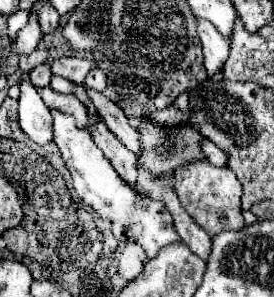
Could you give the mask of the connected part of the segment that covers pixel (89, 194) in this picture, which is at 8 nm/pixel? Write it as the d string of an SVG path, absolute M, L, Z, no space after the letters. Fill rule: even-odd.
M52 111L52 117L54 117L54 141L62 153L66 169L72 175L74 191L86 205L90 205L100 215L100 219L122 225L124 235L130 237L134 243L138 243L144 249L144 253L148 255L148 259L154 259L162 247L180 241L176 227L174 227L174 217L164 207L162 201L152 199L150 195L142 195L138 189L130 187L114 171L110 159L102 153L102 149L98 149L94 145L90 133L78 129L70 115ZM136 225L140 227L140 235L132 235L132 227L136 227Z

